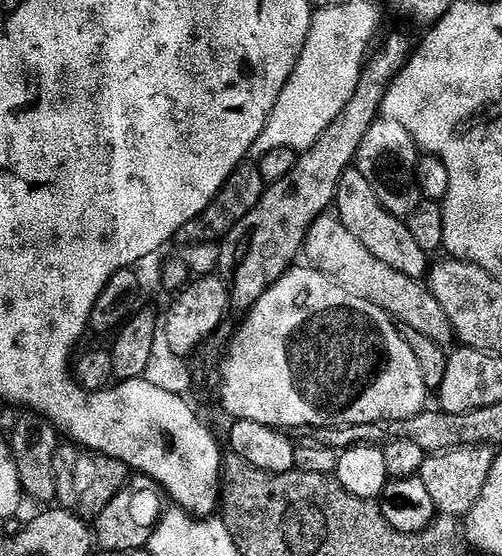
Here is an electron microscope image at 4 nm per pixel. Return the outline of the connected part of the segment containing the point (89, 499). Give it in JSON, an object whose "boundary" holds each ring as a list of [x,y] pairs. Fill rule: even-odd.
{"boundary":[[[65,444],[57,449],[53,463],[57,489],[56,501],[60,509],[70,510],[71,513],[86,520],[97,519],[103,508],[107,508],[111,500],[115,500],[115,496],[125,489],[131,478],[129,467],[122,464],[118,458],[108,458],[106,454],[97,454],[76,444]]]}

